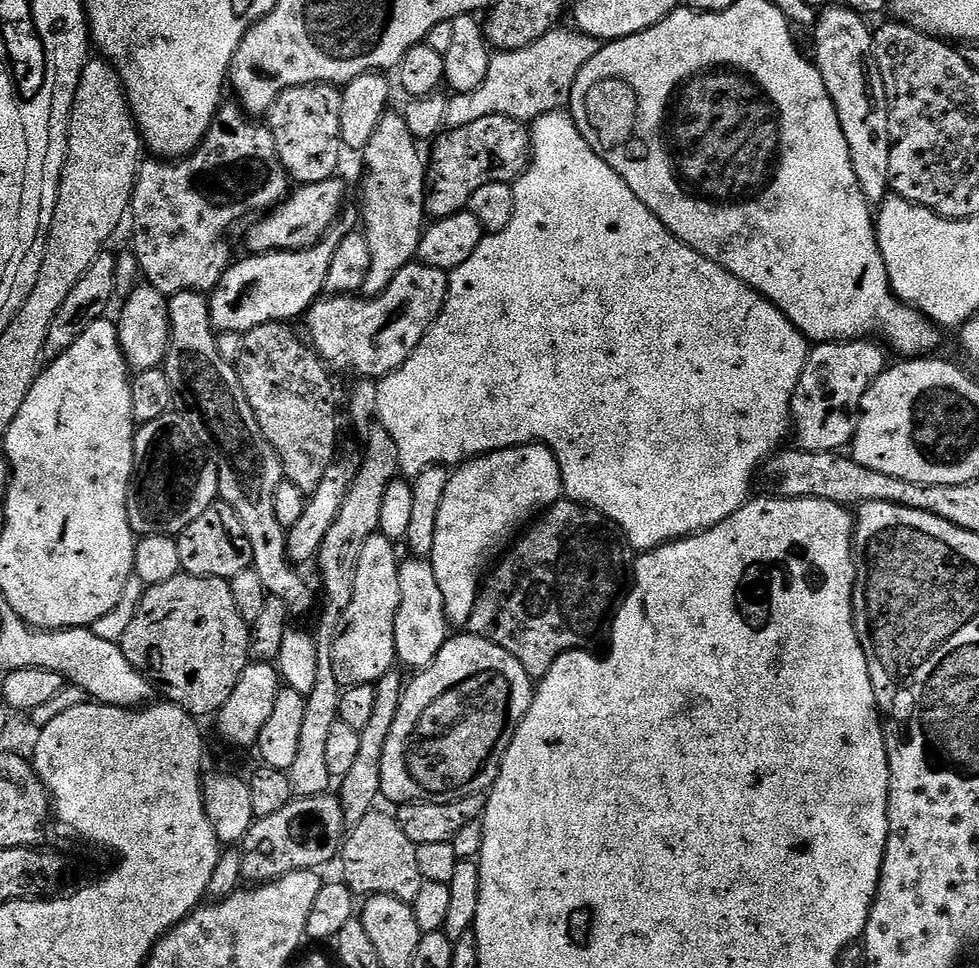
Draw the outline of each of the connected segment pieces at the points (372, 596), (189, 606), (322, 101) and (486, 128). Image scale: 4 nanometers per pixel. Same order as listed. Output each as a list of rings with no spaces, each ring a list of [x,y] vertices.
[[[368,536],[360,548],[353,578],[350,606],[340,616],[339,628],[332,642],[334,676],[341,689],[359,684],[375,685],[397,663],[394,622],[400,605],[398,590],[397,545],[385,536]]]
[[[181,574],[170,578],[170,582],[153,584],[145,591],[142,602],[130,618],[130,626],[126,634],[119,640],[122,654],[126,654],[126,662],[144,673],[157,693],[161,692],[165,701],[177,704],[193,718],[219,713],[220,707],[234,694],[234,686],[248,669],[250,653],[248,642],[250,625],[238,614],[238,606],[234,606],[232,585],[222,578],[213,576],[190,576]]]
[[[303,84],[288,88],[266,114],[266,127],[272,134],[278,158],[288,171],[289,179],[297,185],[326,182],[337,175],[336,167],[342,153],[340,93],[339,87],[330,84]]]
[[[487,116],[478,118],[478,122],[470,122],[470,126],[448,128],[436,137],[431,148],[432,157],[429,155],[426,160],[424,210],[433,221],[437,221],[465,211],[470,202],[470,194],[474,194],[474,190],[479,190],[481,186],[486,186],[486,182],[512,184],[522,176],[532,159],[532,133],[525,121],[509,116]]]

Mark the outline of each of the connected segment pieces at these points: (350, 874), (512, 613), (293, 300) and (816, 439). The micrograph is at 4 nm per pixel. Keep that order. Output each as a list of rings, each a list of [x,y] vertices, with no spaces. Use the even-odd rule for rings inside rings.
[[[373,810],[347,833],[343,841],[342,851],[338,856],[339,863],[344,863],[343,883],[360,898],[386,894],[412,904],[425,882],[422,870],[418,870],[416,845],[410,842],[410,838],[406,838],[406,833],[402,831],[402,826],[398,826],[395,815],[388,813],[387,816],[380,810]]]
[[[561,498],[511,545],[507,555],[491,569],[476,594],[474,610],[466,628],[471,635],[502,646],[502,650],[518,658],[528,676],[539,678],[548,673],[562,654],[592,650],[595,644],[609,639],[612,623],[626,602],[633,579],[634,549],[628,537],[596,509]]]
[[[347,212],[329,228],[323,240],[301,252],[277,250],[267,254],[248,254],[245,255],[245,260],[237,259],[229,264],[210,296],[213,329],[221,333],[224,331],[243,334],[254,330],[254,326],[273,322],[296,322],[299,316],[301,319],[321,299],[326,270],[330,268],[330,258],[334,258],[334,250],[338,250],[346,234],[357,231],[357,213],[355,216],[354,213]]]
[[[871,339],[820,342],[809,351],[808,361],[802,370],[802,378],[792,395],[791,427],[796,432],[795,443],[806,452],[840,452],[847,449],[856,433],[856,417],[866,390],[881,376],[886,367],[885,349]]]

